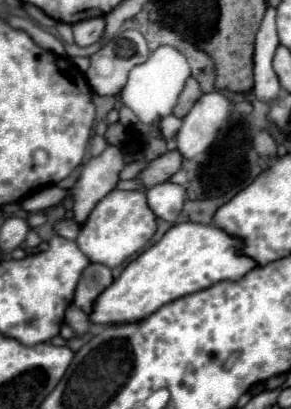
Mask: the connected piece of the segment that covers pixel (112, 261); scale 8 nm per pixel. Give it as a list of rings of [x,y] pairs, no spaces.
[[[113,189],[107,197],[103,197],[95,205],[89,219],[83,223],[77,237],[77,245],[89,257],[89,261],[115,269],[123,265],[131,255],[139,253],[155,235],[155,231],[157,231],[157,217],[147,205],[145,191]]]

